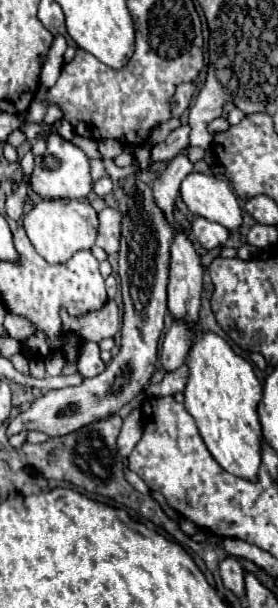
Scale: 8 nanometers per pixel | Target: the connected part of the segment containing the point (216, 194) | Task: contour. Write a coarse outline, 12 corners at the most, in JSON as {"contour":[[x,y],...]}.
{"contour":[[191,173],[181,199],[195,217],[241,227],[231,185],[211,173]]}

